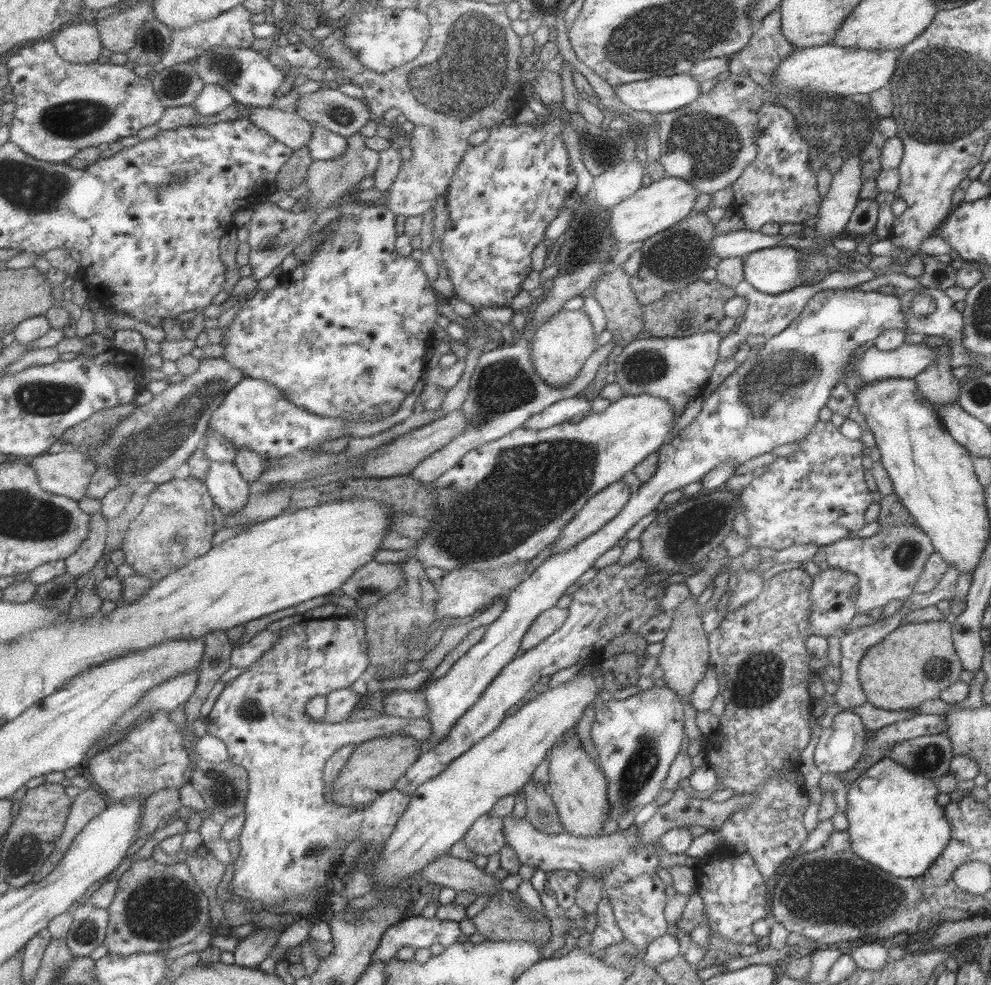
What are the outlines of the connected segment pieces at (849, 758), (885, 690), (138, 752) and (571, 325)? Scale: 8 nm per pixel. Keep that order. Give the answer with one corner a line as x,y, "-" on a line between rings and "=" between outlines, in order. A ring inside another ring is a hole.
851,709
835,714
832,724
823,729
813,754
821,773
838,773
853,769
864,751
866,729
=
945,618
920,623
905,623
887,633
877,644
870,646
861,657
857,678
866,702
883,710
913,709
927,700
936,700
943,690
959,680
962,664
955,652
950,624
=
158,711
141,722
135,729
121,740
118,745
113,745
102,752
98,752
89,761
89,772
92,780
105,790
106,794
115,801
125,798
149,798
165,788
183,788
191,782
195,766
191,763
189,754
184,746
184,735
179,724
171,721
170,714
166,711
=
582,308
560,311
548,318
538,329
531,342
532,360
537,372
544,381
553,387
563,388
570,385
590,360
593,344
593,328
591,318

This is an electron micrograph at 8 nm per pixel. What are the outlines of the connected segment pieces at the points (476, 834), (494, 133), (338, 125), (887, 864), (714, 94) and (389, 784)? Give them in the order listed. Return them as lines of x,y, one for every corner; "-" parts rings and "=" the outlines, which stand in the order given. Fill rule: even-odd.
487,813
471,826
463,841
475,854
495,854
508,844
506,821
501,815
=
557,114
544,119
542,127
531,123
495,125
488,138
479,146
472,146
463,164
455,169
447,196
450,211
447,231
440,238
443,267
449,272
456,296
473,307
507,306
523,290
523,282
534,271
532,256
539,244
546,242
546,233
559,217
568,197
579,184
567,142
563,138
565,120
=
329,87
302,95
293,109
305,120
317,122
345,138
357,134
370,122
372,113
365,99
352,98
=
888,757
881,758
849,785
845,817
848,821
848,842
855,856
902,879
921,876
941,854
949,840
950,829
943,808
936,804
937,786
933,779
906,770
=
730,74
685,106
655,114
660,150
658,162
663,166
664,176
681,178
701,194
712,194
730,186
756,156
757,111
762,105
763,96
763,89
751,78
=
405,734
378,737
367,741
358,746
352,758
339,773
339,779
333,785
335,803
355,807
357,805
353,800
355,788
369,788
378,793
393,789
395,782
405,776
423,754
421,741

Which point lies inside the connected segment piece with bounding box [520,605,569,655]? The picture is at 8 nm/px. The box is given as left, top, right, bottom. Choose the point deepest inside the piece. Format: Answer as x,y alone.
550,621

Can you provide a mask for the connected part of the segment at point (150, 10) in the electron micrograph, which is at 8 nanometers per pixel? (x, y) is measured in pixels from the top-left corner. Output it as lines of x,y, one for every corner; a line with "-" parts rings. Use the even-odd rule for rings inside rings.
145,2
95,23
98,25
105,48
127,55
131,47
135,47
137,43
137,31
141,25
155,18
153,2

